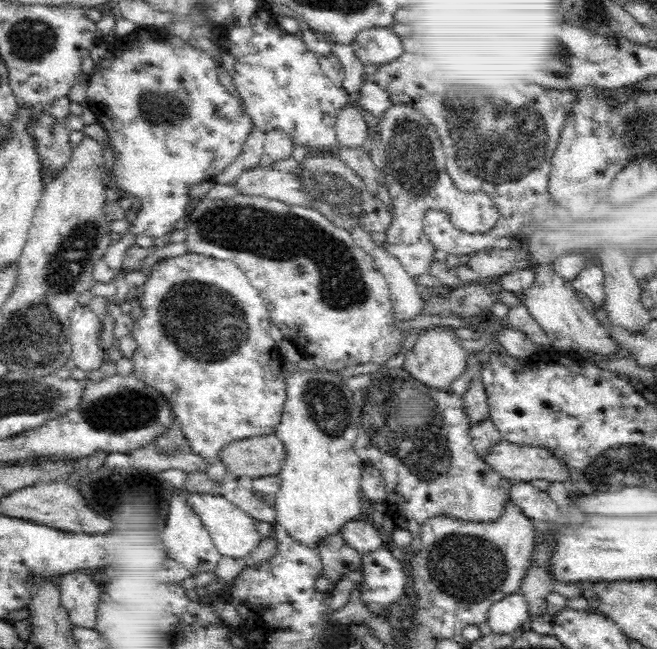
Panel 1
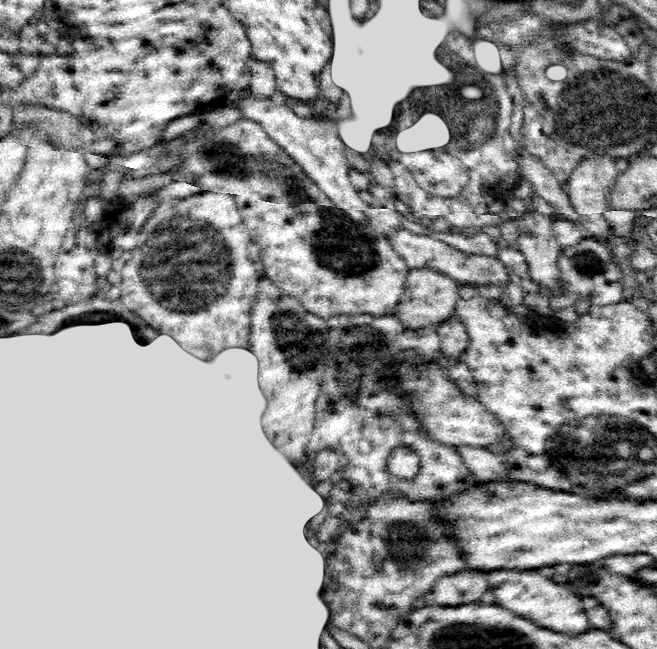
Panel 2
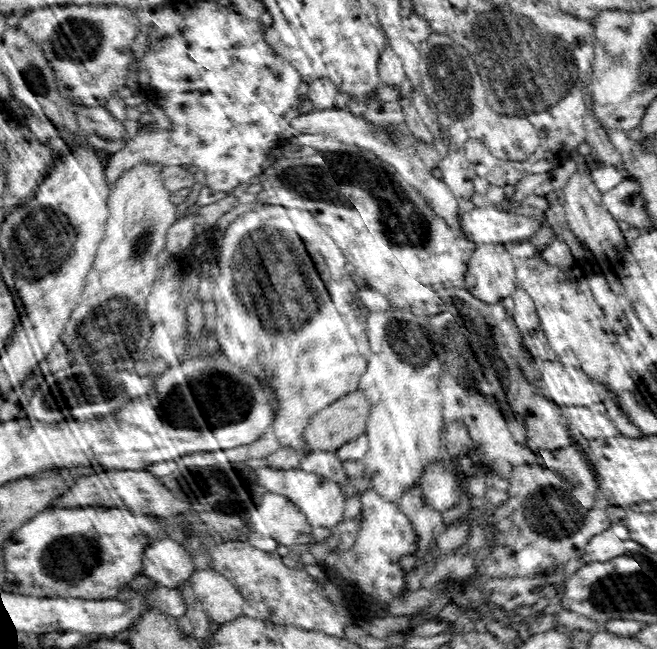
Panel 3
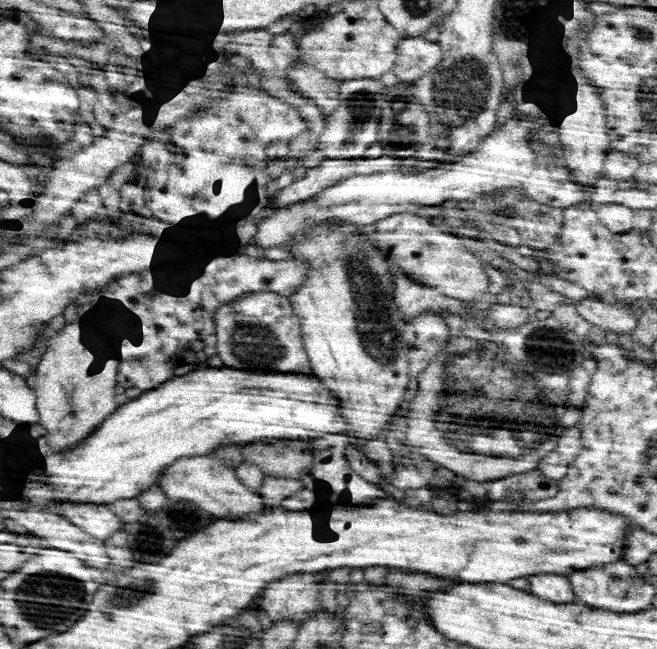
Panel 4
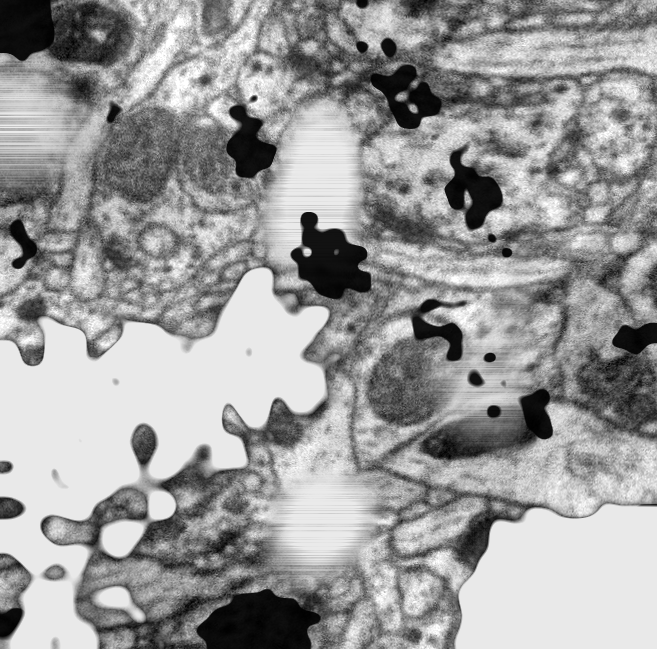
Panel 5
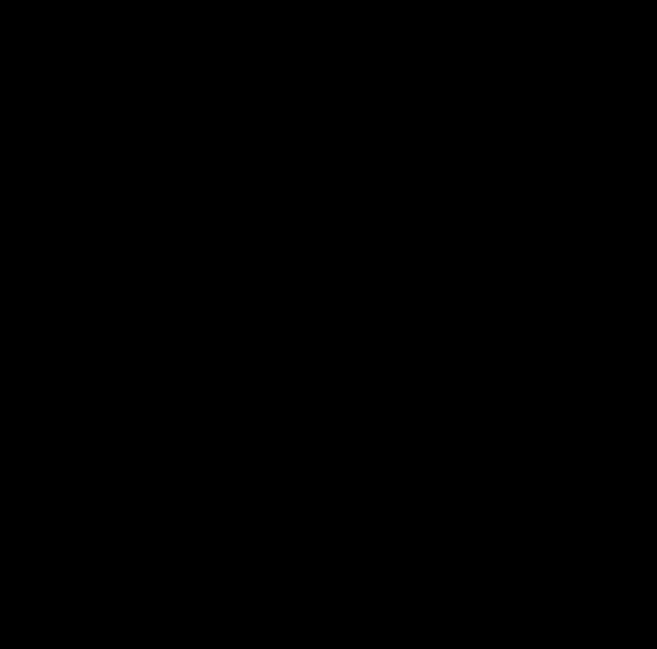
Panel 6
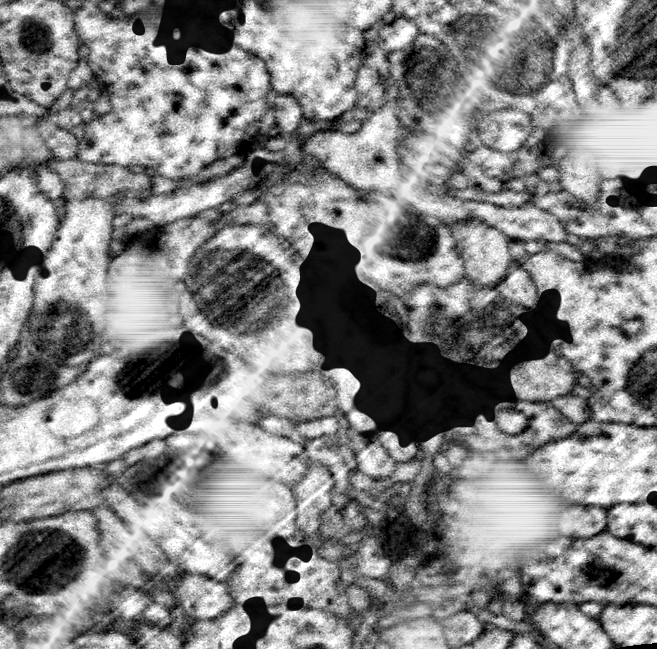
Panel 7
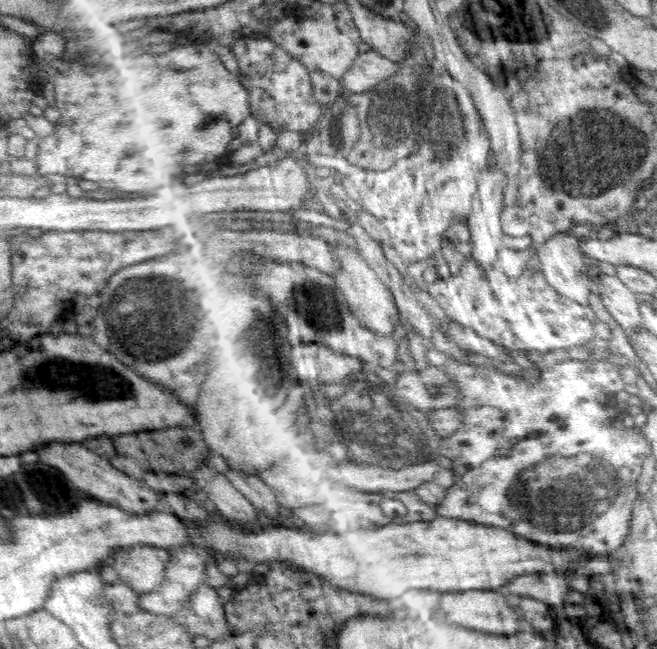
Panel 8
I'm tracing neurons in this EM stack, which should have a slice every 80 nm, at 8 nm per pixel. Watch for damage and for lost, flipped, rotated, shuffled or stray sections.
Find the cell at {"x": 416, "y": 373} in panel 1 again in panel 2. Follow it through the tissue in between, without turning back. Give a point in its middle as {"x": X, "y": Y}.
{"x": 429, "y": 300}

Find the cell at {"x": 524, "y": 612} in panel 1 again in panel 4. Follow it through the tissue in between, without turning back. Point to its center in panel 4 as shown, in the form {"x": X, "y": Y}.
{"x": 553, "y": 588}

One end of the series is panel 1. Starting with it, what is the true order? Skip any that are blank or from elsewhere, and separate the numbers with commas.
1, 3, 2, 7, 5, 8, 4

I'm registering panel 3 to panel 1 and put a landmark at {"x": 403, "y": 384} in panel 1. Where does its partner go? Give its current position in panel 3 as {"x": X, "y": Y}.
{"x": 462, "y": 306}

